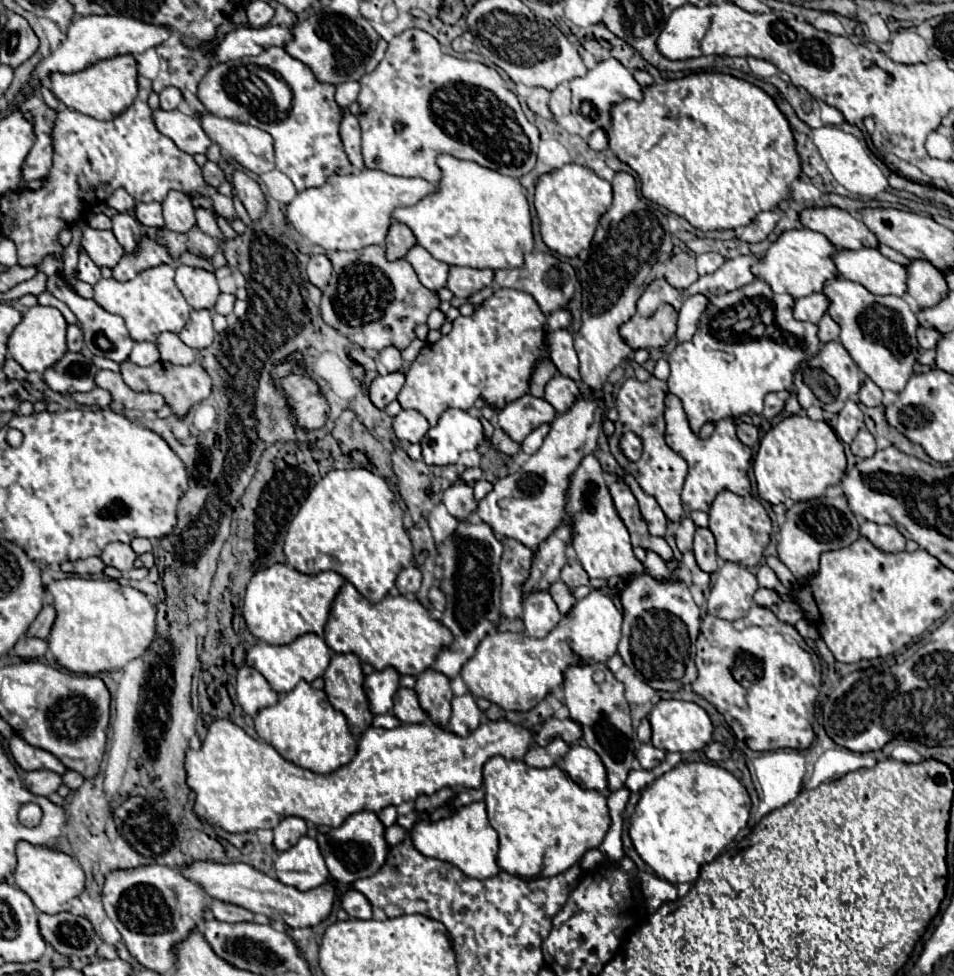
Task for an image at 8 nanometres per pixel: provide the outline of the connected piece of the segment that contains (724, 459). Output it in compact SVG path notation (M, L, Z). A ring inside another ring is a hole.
M667 393L667 397L665 397L665 441L689 465L689 473L687 473L687 479L685 479L685 485L681 491L681 505L683 505L685 513L691 513L695 509L707 511L711 507L715 495L725 489L733 491L737 495L751 493L751 483L747 477L747 469L751 465L751 449L745 447L735 435L735 425L739 421L751 421L751 419L749 417L723 419L721 423L715 425L715 431L709 439L701 439L701 437L693 435L687 419L685 419L681 401L673 393Z

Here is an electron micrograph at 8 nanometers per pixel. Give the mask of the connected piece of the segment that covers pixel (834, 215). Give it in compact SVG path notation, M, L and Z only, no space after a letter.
M837 207L805 209L801 213L801 223L811 231L823 233L837 249L855 251L863 247L879 247L879 239L861 219Z

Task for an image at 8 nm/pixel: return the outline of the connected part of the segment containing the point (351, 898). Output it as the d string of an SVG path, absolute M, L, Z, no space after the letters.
M349 889L343 895L341 907L349 913L349 917L355 917L355 919L371 919L371 909L373 907L371 907L369 899L363 893L359 893L359 891Z

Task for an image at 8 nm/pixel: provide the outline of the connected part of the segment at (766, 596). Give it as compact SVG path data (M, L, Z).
M759 587L757 593L755 593L755 603L761 605L761 607L775 607L779 603L779 595L773 591L773 589L765 589L765 587Z

